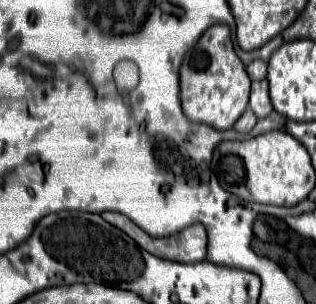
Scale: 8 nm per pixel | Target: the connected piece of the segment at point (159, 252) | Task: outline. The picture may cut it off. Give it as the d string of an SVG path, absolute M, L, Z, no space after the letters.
M103 212L101 216L109 224L115 224L119 230L123 230L127 236L131 236L141 248L145 248L147 252L151 252L159 258L167 258L167 260L175 260L175 262L205 260L207 234L205 234L203 224L193 224L193 226L185 228L183 232L169 236L169 238L153 238L119 212Z

